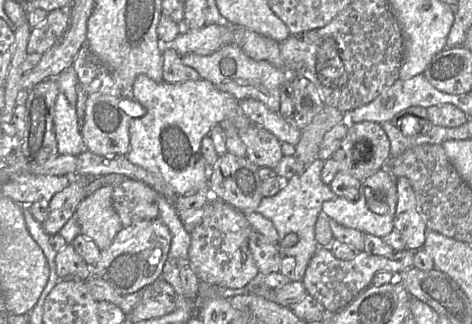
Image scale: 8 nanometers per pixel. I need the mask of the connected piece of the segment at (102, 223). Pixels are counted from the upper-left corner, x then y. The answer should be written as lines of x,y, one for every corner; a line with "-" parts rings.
105,186
86,196
77,207
74,217
80,232
93,240
100,251
110,247
122,223
112,203
113,186

